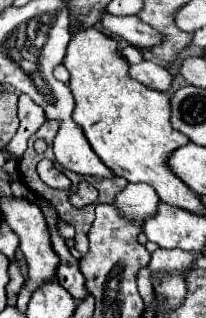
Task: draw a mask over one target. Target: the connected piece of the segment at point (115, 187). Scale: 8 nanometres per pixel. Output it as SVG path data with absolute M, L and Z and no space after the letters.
M89 176L87 182L91 182L97 190L99 190L99 198L97 198L97 204L99 202L113 202L117 192L123 190L123 186L127 184L123 178L115 178L115 180L101 180L101 178L93 178Z

